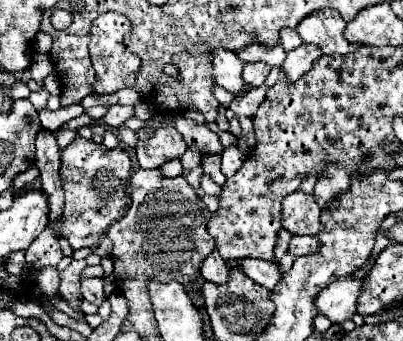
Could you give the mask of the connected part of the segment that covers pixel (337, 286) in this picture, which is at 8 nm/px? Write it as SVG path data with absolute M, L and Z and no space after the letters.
M348 276L326 286L316 296L318 314L332 320L332 324L342 324L344 320L352 318L356 312L356 300L360 296L362 284L364 280L354 280L352 276Z

